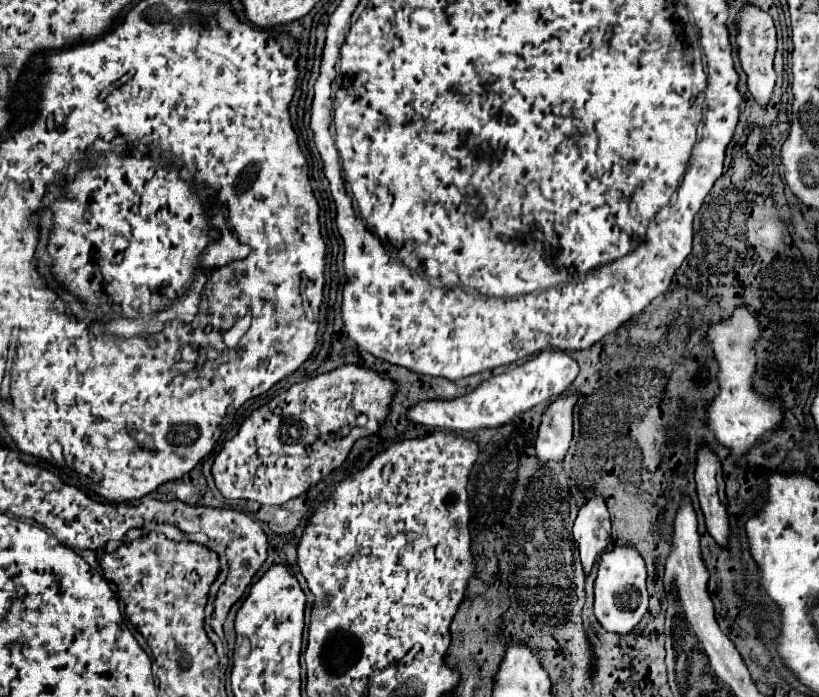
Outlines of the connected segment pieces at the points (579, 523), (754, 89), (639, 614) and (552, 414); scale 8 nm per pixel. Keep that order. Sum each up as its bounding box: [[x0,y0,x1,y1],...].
[[573,497,611,575],[737,7,775,107],[595,547,647,635],[535,395,575,463]]

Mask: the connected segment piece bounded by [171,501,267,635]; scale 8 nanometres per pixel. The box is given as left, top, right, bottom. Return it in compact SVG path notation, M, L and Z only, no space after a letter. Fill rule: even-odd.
M173 501L173 517L171 519L177 527L181 527L184 534L201 531L211 541L217 541L225 547L225 555L227 555L227 563L229 563L229 575L227 575L227 581L217 591L217 597L213 601L213 629L215 629L215 633L221 635L223 633L221 627L223 627L227 611L245 593L253 575L257 573L257 569L267 559L267 537L261 531L261 527L249 515L235 511L235 509L191 507L183 501Z

